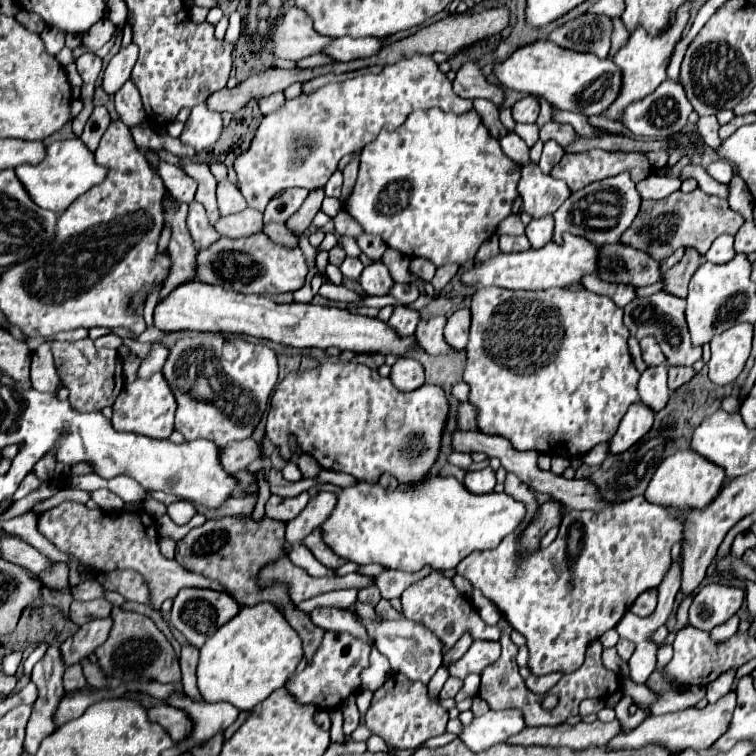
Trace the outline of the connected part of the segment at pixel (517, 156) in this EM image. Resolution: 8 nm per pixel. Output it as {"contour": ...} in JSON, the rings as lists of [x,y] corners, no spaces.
{"contour":[[[510,131],[499,143],[503,152],[513,161],[520,165],[534,164],[529,157],[530,148],[514,131]]]}

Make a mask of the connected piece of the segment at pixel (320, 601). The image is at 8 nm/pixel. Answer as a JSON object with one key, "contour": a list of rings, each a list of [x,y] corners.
{"contour":[[[356,589],[331,591],[303,601],[297,608],[305,612],[321,607],[349,608],[355,603],[357,594]]]}

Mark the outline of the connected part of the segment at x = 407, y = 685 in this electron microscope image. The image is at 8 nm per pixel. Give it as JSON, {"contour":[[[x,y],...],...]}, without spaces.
{"contour":[[[393,674],[373,696],[371,708],[365,714],[365,726],[373,730],[373,734],[381,736],[389,748],[407,748],[415,750],[425,740],[443,734],[447,726],[447,710],[435,704],[429,694],[427,686],[421,682],[413,682],[403,674]]]}

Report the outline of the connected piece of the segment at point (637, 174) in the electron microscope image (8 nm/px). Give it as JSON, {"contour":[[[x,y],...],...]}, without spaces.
{"contour":[[[587,150],[577,154],[566,153],[561,162],[551,170],[551,176],[557,180],[563,180],[571,192],[577,192],[591,182],[597,182],[601,178],[617,176],[621,172],[629,172],[633,182],[645,180],[649,174],[653,174],[653,166],[649,164],[647,156],[643,152],[605,152],[605,150]]]}

